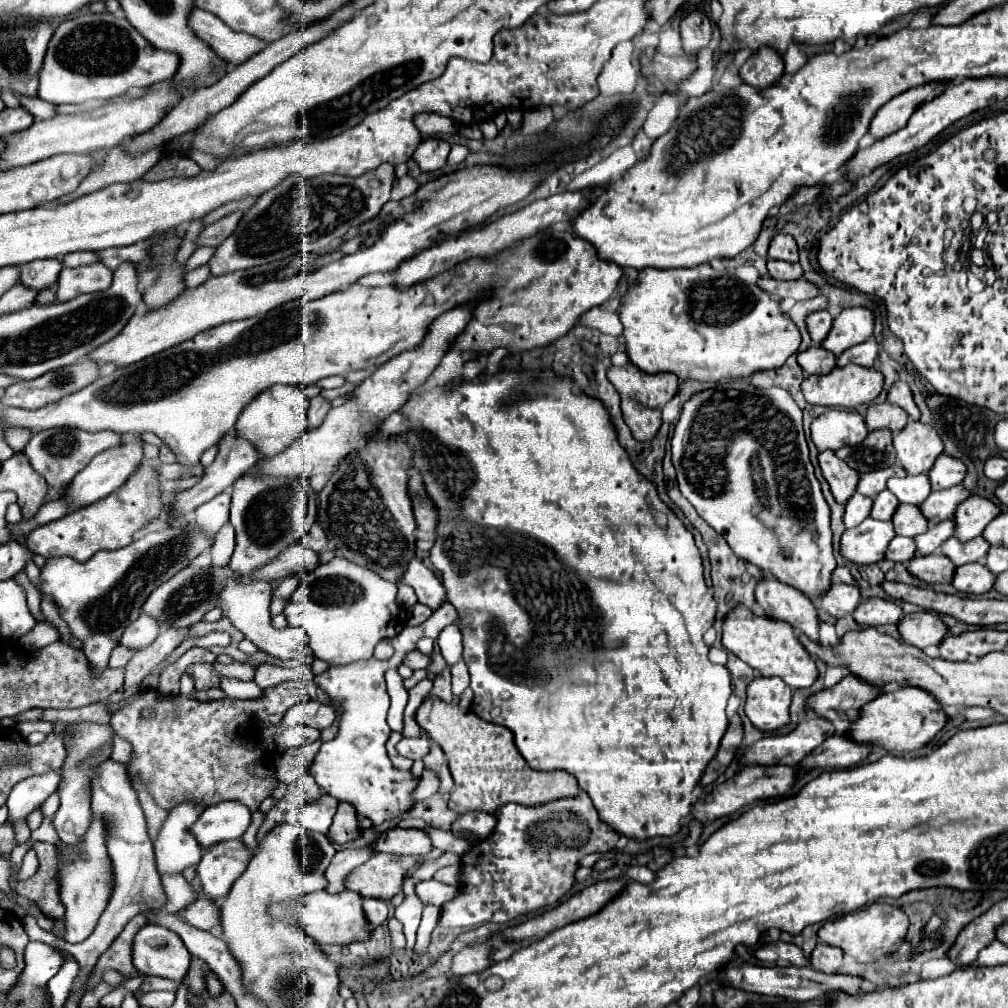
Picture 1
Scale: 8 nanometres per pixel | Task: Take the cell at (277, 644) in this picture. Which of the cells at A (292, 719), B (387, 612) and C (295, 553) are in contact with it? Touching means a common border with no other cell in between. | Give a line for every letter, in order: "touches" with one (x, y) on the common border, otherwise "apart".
A: apart
B: touches (305, 637)
C: touches (260, 579)

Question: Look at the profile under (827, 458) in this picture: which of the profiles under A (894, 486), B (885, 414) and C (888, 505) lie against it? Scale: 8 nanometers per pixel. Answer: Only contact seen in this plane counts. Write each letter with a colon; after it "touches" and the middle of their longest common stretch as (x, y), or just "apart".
A: apart
B: apart
C: apart

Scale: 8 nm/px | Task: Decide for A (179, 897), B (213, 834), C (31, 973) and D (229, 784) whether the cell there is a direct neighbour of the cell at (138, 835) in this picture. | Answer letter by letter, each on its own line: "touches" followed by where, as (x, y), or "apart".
A: touches (164, 892)
B: apart
C: touches (47, 944)
D: touches (126, 772)

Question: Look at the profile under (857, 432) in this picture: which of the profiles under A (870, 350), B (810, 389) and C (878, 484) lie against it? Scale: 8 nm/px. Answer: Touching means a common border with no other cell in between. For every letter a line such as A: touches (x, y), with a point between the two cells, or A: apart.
A: apart
B: touches (838, 408)
C: apart

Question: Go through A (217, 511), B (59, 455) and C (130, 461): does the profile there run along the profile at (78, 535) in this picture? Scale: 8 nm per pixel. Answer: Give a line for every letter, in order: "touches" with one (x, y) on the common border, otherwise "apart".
A: apart
B: apart
C: touches (113, 492)

